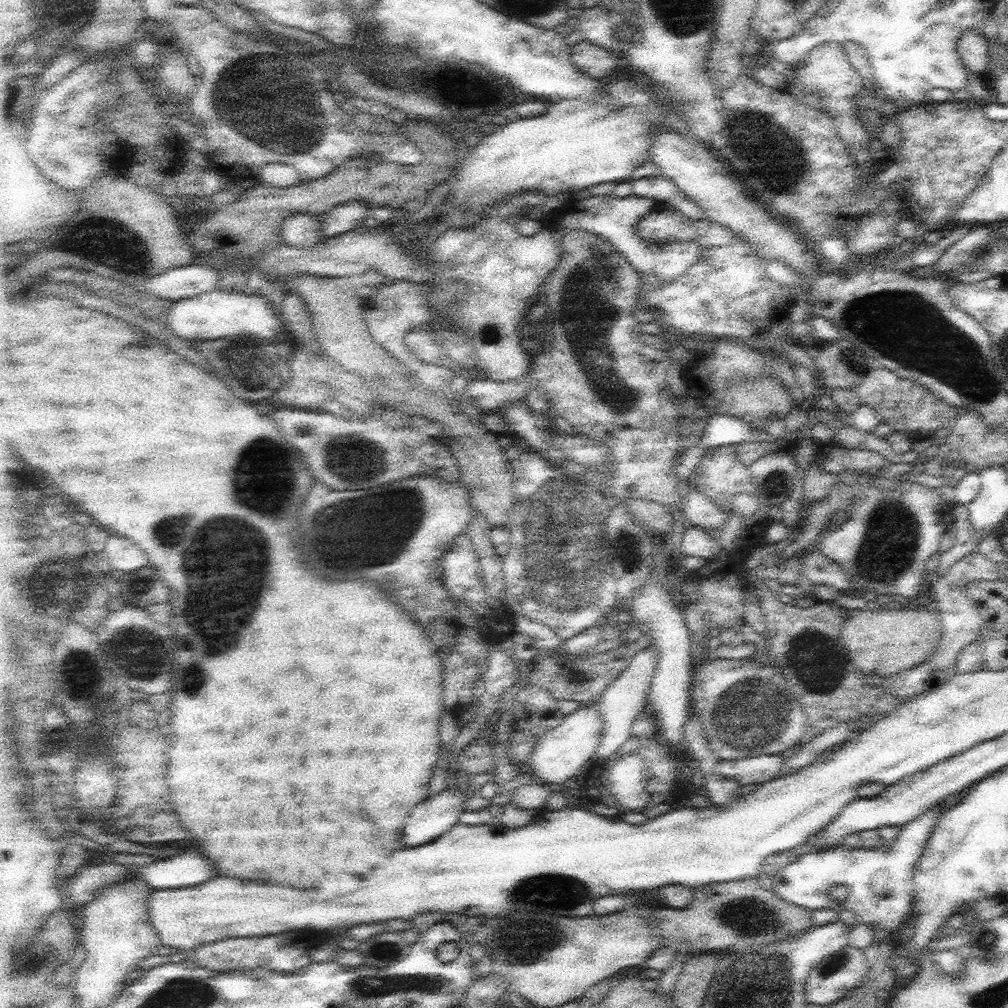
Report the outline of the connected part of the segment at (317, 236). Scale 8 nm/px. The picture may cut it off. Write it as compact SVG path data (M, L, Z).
M296 213L282 222L280 239L296 248L314 248L326 240L320 232L321 217Z

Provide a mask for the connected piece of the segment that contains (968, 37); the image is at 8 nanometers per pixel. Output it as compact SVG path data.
M972 26L960 38L957 49L967 72L983 77L989 63L989 48L983 32Z

